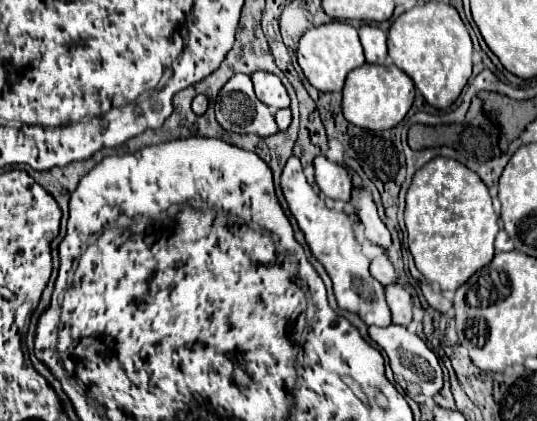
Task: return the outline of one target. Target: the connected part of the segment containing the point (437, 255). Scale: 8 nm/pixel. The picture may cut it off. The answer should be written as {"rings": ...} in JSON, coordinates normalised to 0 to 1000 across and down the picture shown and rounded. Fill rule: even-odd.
{"rings":[[[814,371],[769,418],[758,456],[754,537],[762,594],[780,646],[795,670],[814,670],[825,694],[847,694],[877,651],[918,618],[929,513],[922,508],[911,451],[888,409],[851,380]]]}

